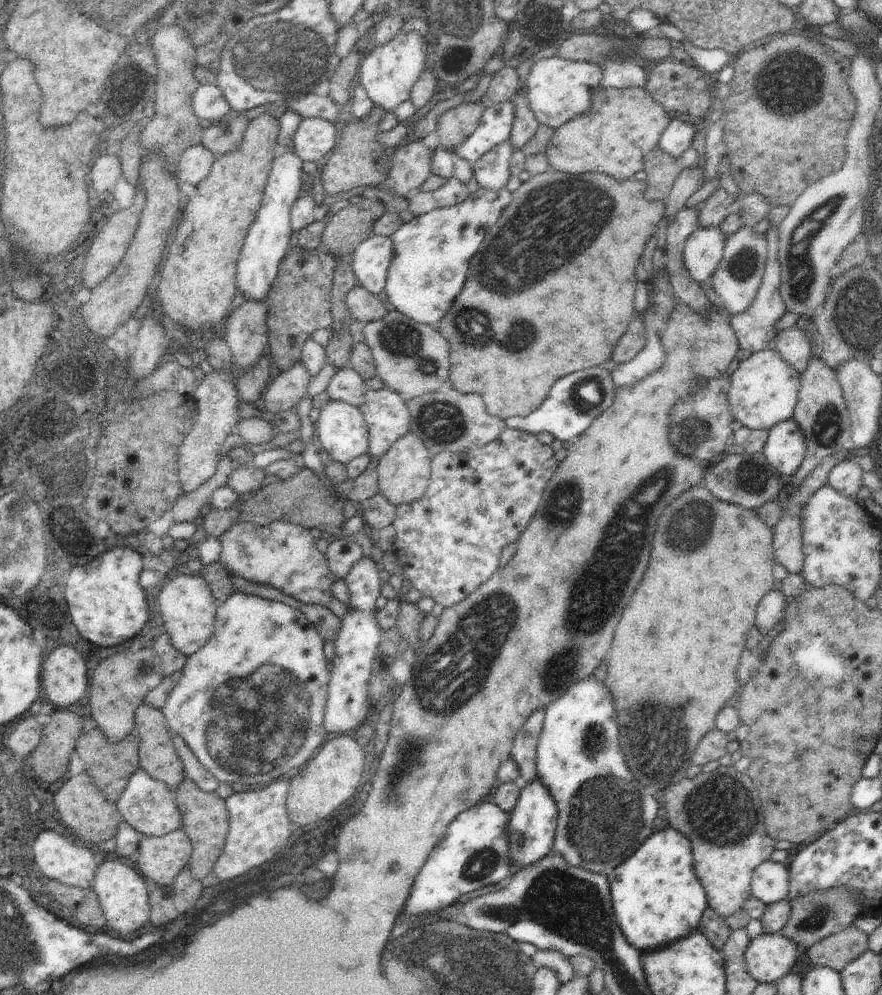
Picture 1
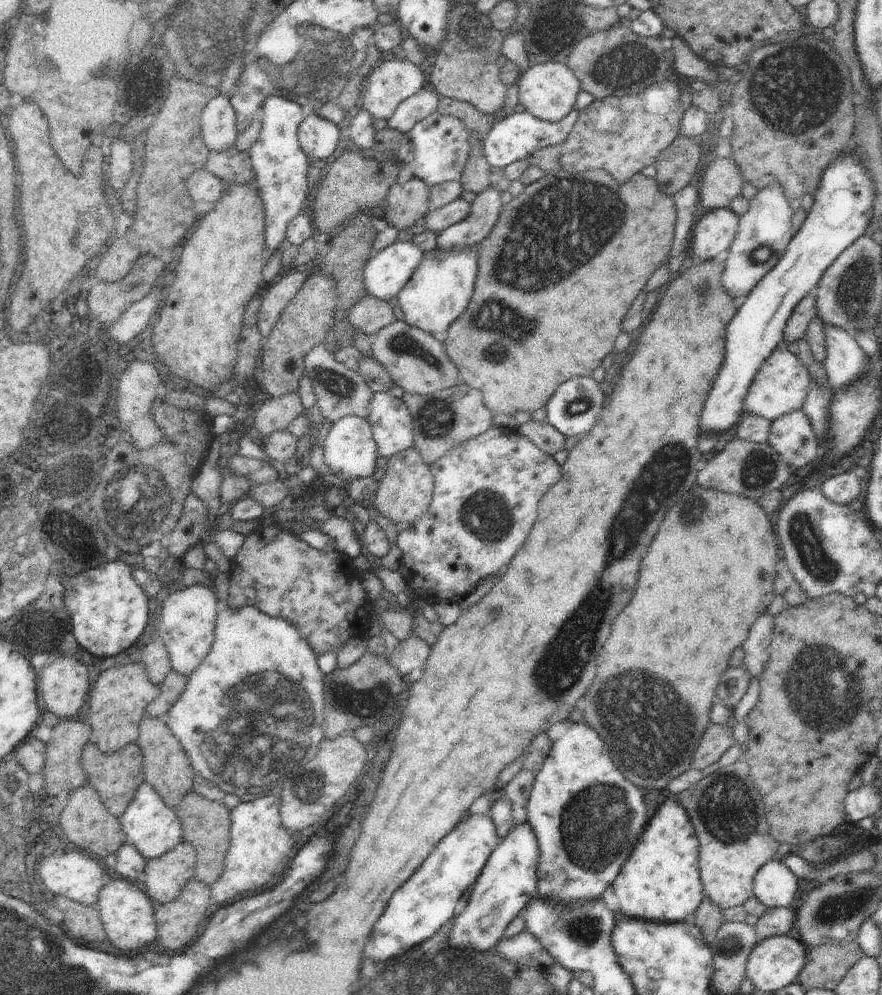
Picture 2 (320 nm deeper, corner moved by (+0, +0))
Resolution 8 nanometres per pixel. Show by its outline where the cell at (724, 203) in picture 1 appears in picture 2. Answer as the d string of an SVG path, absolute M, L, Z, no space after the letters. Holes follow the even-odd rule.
M732 157L712 161L702 180L699 201L708 210L729 207L734 198L741 194L743 176Z

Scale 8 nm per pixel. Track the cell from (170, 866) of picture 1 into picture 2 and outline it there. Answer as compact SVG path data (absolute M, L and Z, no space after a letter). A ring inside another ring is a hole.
M186 842L180 843L161 857L148 860L142 874L147 896L152 901L156 900L162 905L175 901L186 883L195 878L195 860L195 848L192 844Z

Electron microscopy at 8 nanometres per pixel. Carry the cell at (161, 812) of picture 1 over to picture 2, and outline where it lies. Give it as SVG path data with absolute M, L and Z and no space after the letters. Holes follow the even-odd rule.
M145 780L138 787L135 797L119 821L125 834L125 844L134 845L146 860L161 857L184 842L181 820L175 809L164 804L156 789Z

